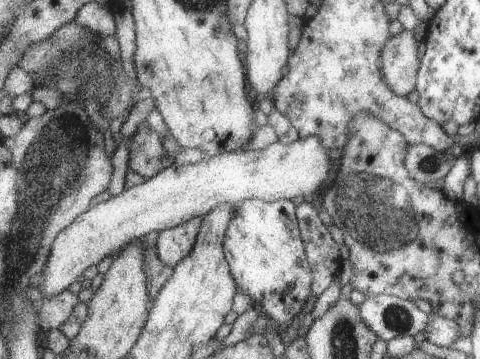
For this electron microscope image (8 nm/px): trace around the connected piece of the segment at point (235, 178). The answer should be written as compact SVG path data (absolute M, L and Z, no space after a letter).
M318 136L298 138L287 144L277 141L261 150L211 154L195 164L172 162L142 184L93 205L65 227L53 243L52 256L42 271L45 280L39 289L44 298L67 291L89 266L99 264L105 256L115 256L135 239L140 240L149 232L176 227L195 217L204 217L223 203L233 205L249 199L269 203L281 199L311 202L305 198L323 196L335 179L333 162Z

